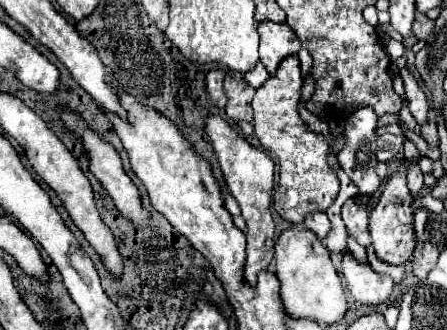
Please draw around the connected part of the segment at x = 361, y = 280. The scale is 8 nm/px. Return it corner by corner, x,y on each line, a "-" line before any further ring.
351,252
343,254
341,274
351,296
363,304
381,304
393,290
393,280
389,276
377,274
369,264
359,262

